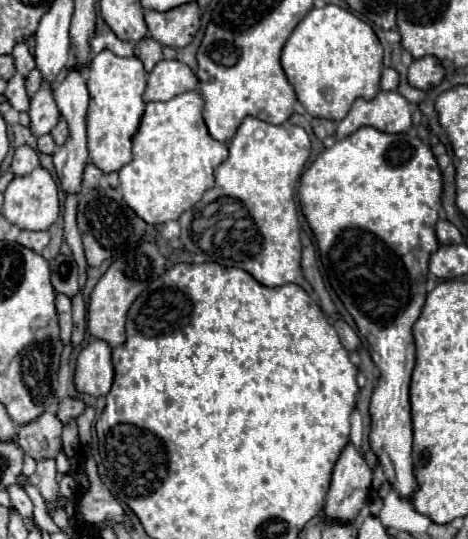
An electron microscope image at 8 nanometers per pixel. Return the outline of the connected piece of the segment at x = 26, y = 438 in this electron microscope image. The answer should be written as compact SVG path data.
M45 411L41 417L37 417L37 421L31 421L29 425L19 425L17 443L35 461L57 457L61 449L61 431L63 423L51 411Z

